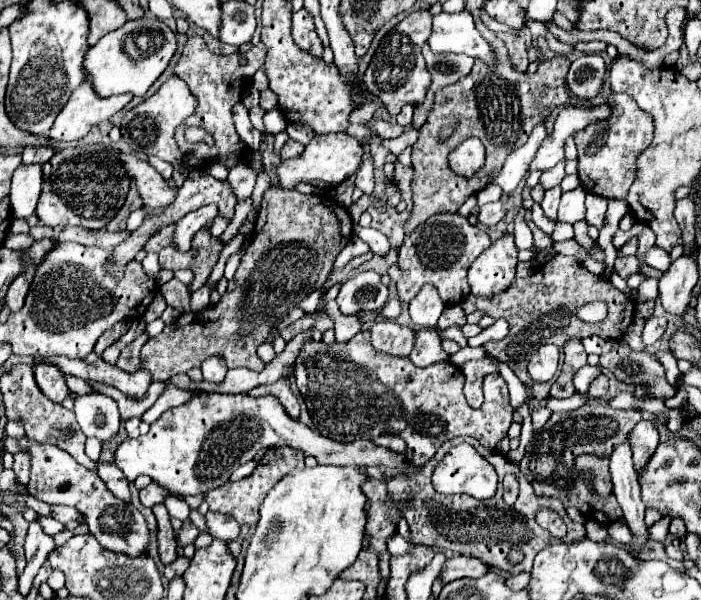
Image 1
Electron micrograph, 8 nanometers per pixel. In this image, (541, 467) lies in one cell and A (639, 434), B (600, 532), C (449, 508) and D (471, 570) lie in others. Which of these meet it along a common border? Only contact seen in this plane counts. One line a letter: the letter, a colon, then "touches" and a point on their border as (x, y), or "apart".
A: touches (631, 429)
B: touches (598, 521)
C: touches (534, 489)
D: apart

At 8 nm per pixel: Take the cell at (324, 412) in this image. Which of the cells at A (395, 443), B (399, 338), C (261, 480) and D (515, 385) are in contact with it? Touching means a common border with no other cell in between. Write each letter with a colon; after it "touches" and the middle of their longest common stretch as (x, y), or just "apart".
A: touches (393, 435)
B: touches (381, 350)
C: apart
D: touches (508, 391)

